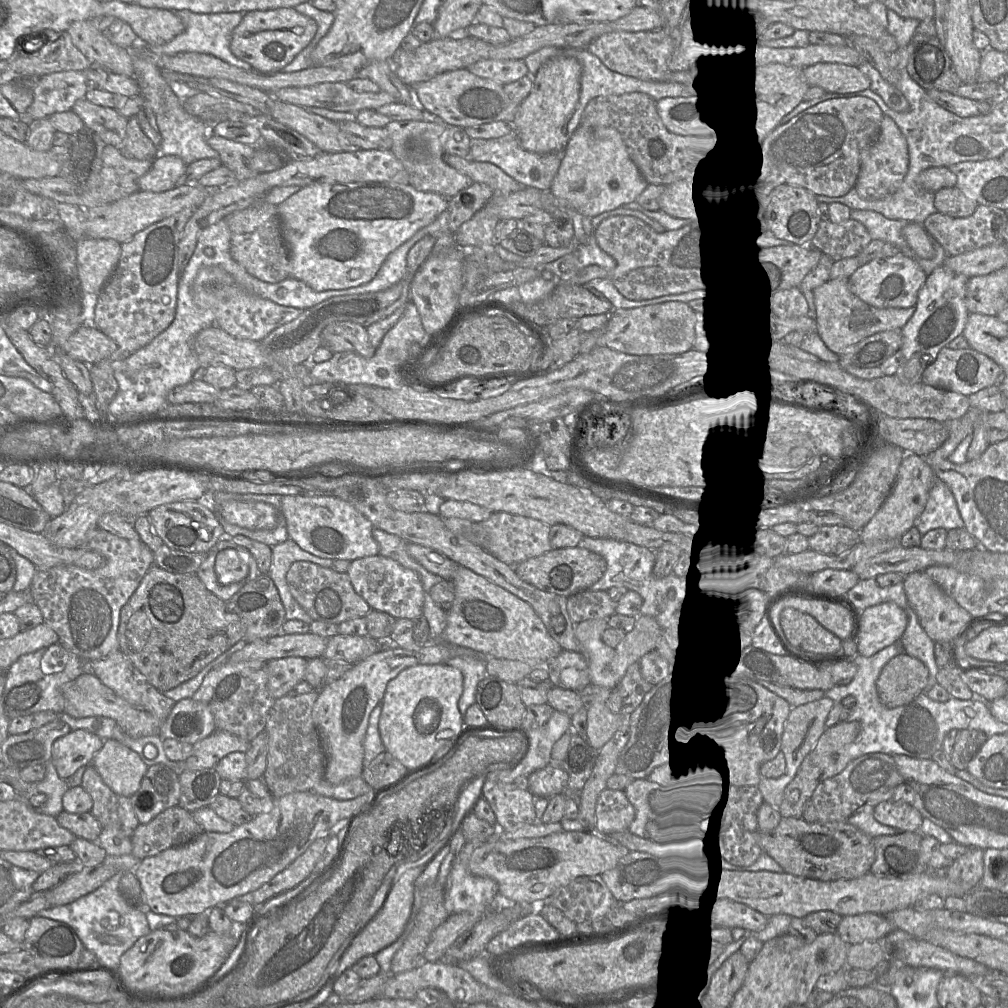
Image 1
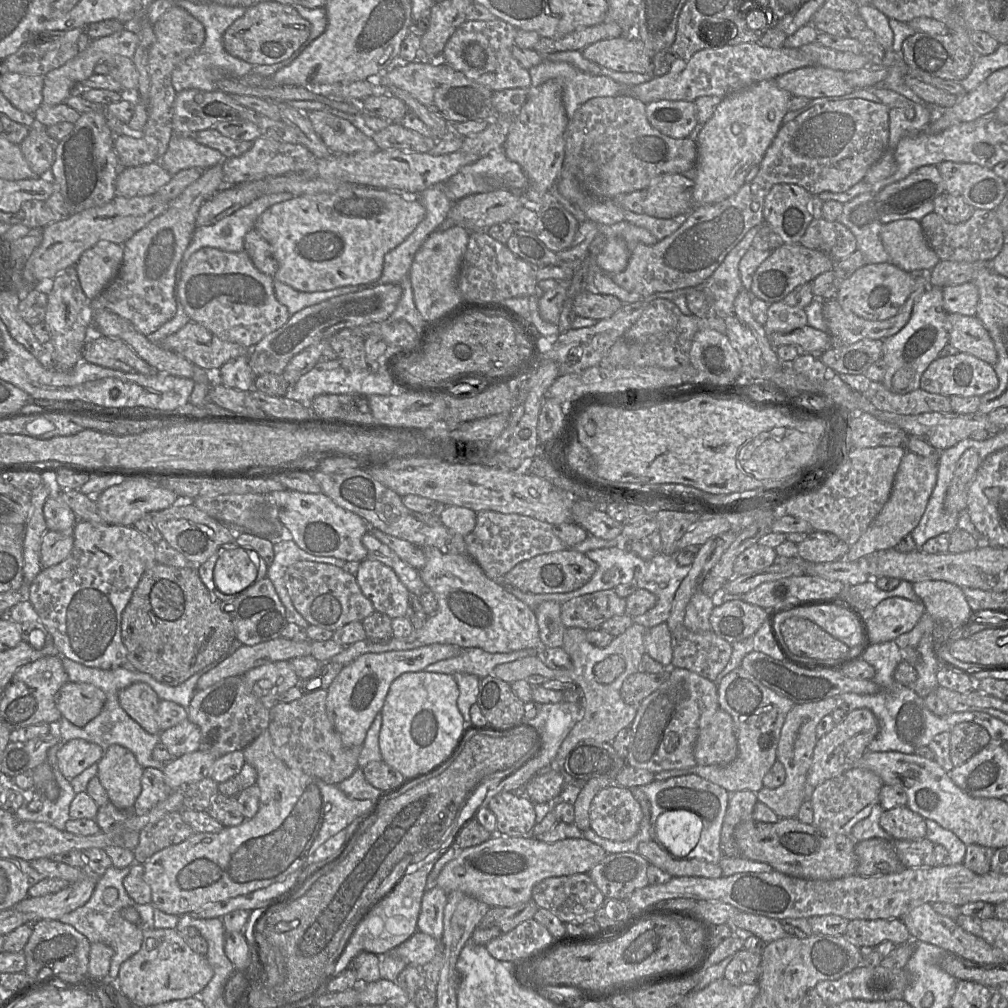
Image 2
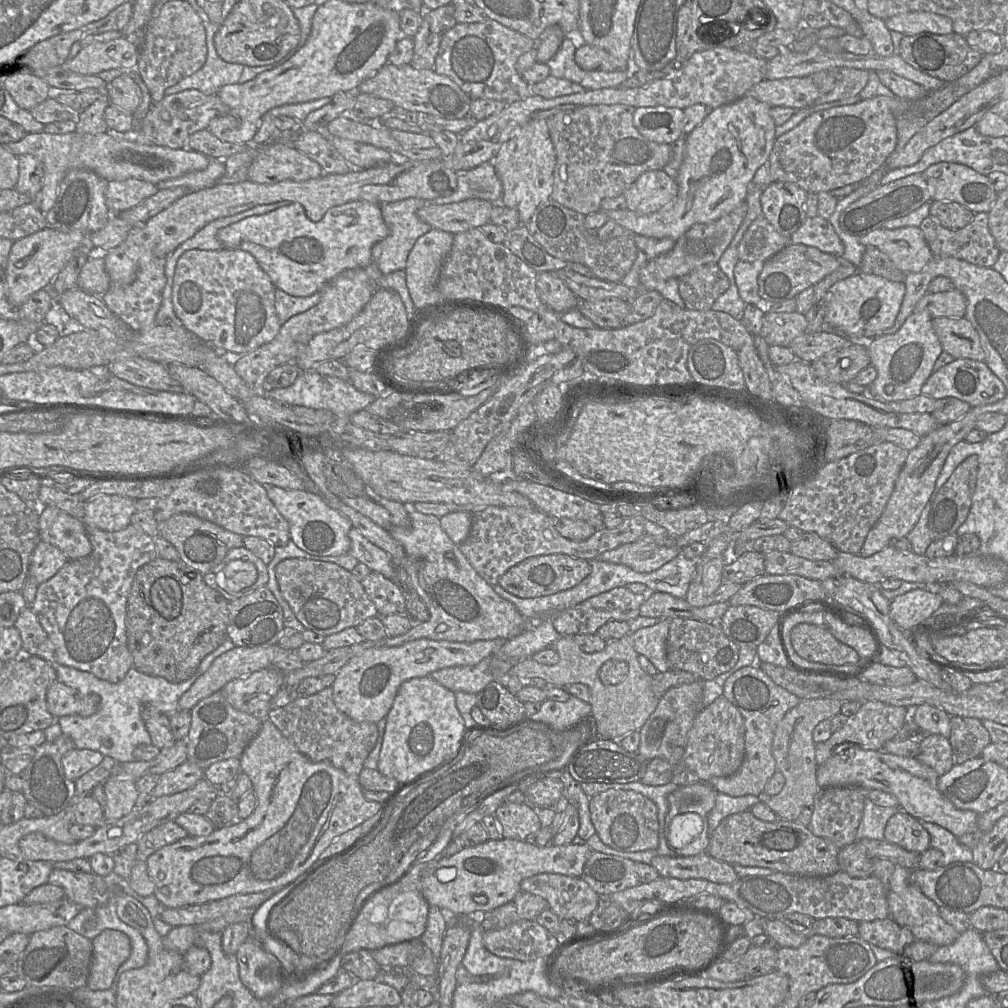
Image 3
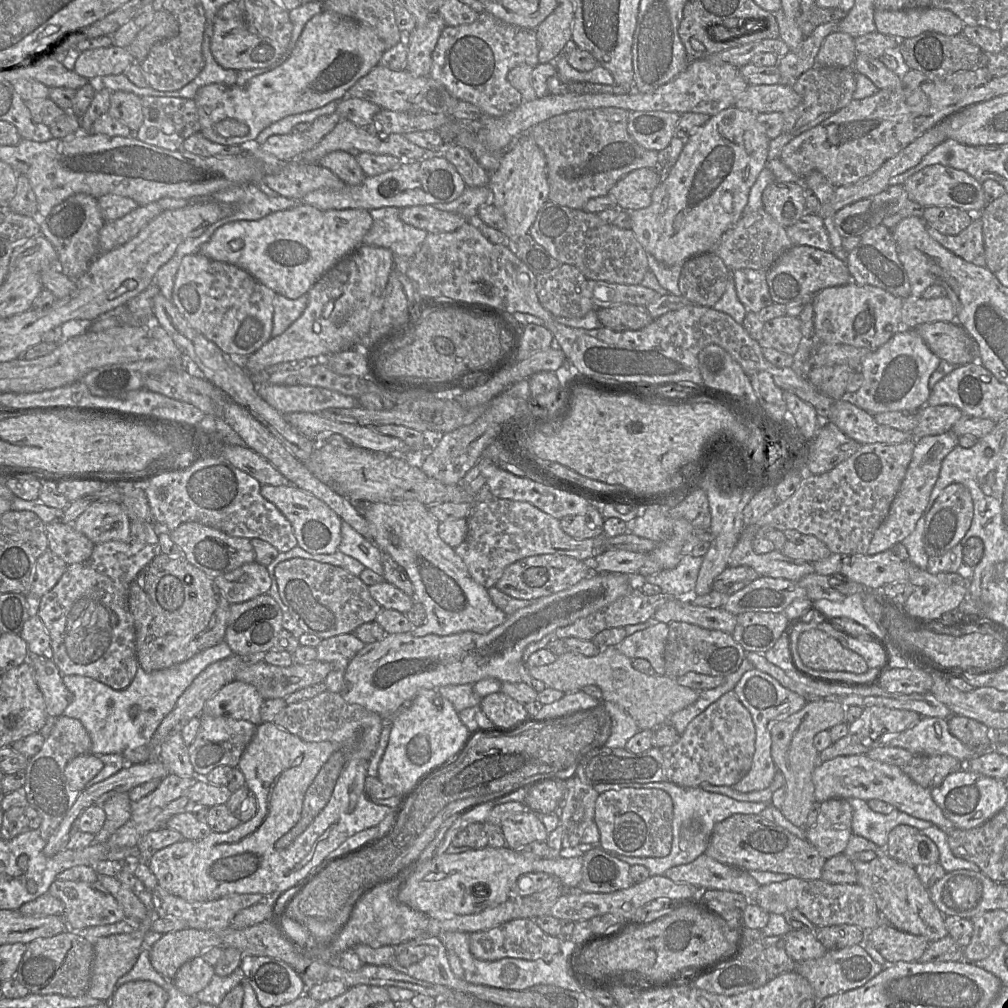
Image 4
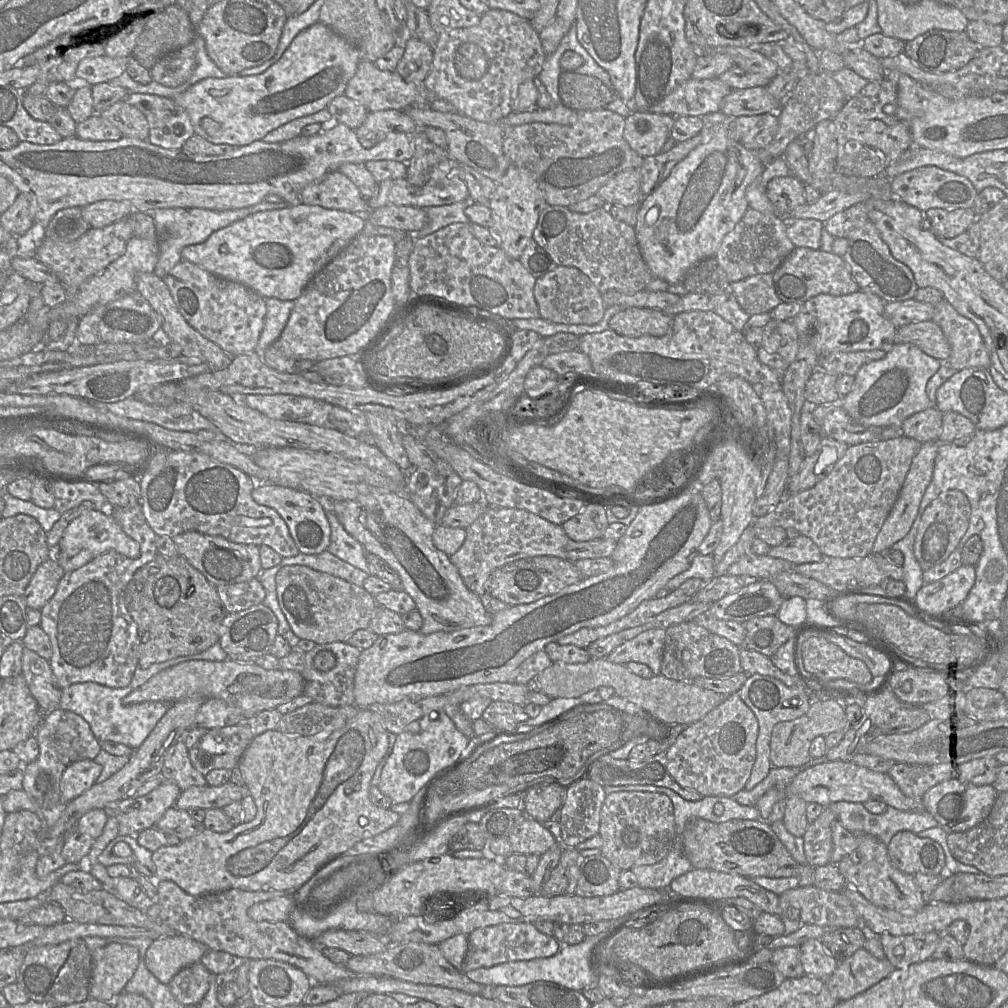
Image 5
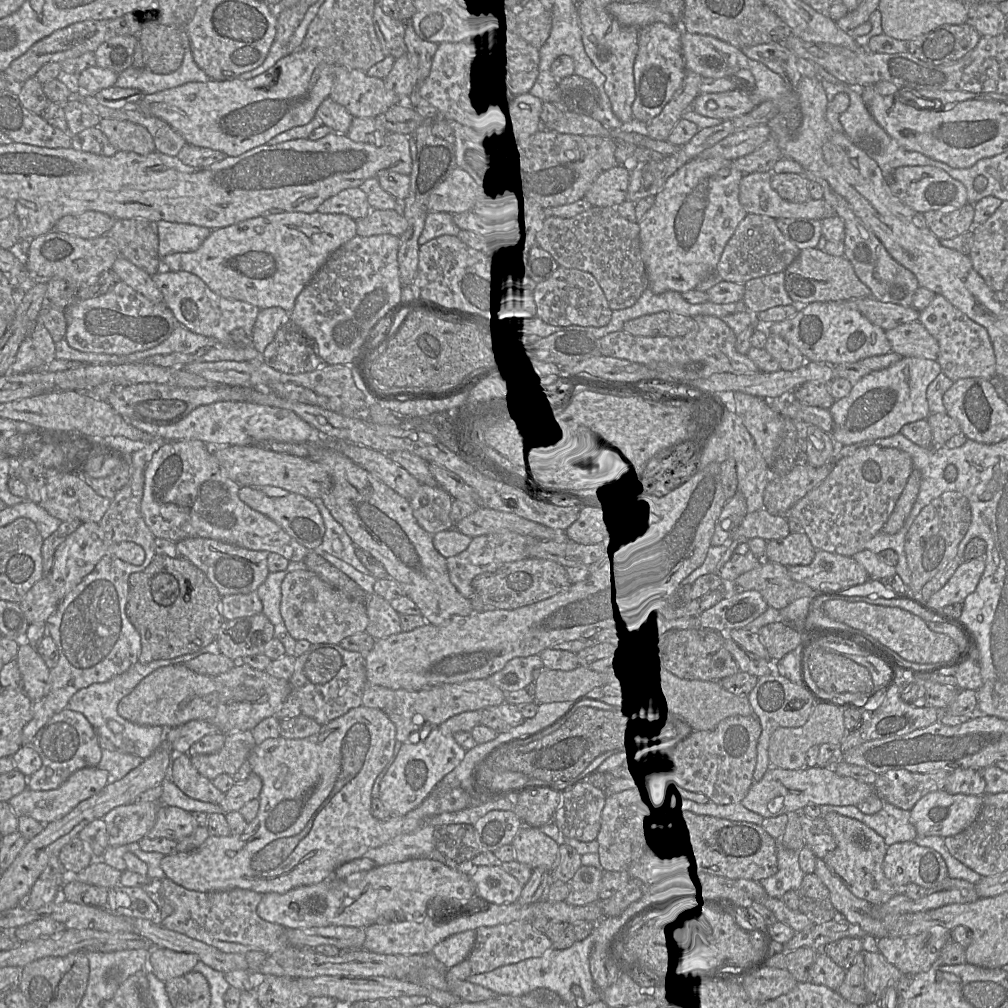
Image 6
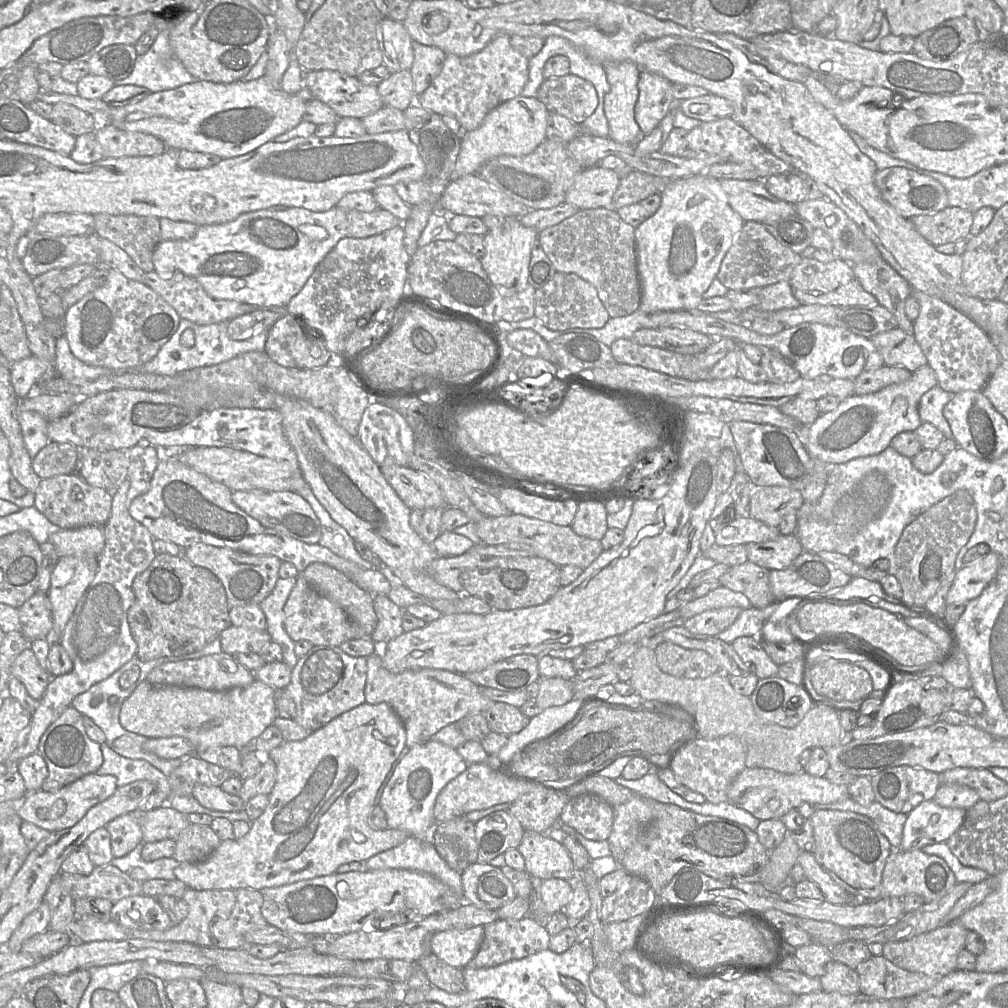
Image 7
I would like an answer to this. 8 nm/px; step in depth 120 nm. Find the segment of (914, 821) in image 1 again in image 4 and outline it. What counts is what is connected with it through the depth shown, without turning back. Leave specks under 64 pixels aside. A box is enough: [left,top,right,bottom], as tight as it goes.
[885,824,939,868]

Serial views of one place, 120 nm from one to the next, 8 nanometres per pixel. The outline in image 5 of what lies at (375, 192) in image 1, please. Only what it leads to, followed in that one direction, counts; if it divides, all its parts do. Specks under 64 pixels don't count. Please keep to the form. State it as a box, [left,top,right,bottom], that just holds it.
[181,204,365,301]

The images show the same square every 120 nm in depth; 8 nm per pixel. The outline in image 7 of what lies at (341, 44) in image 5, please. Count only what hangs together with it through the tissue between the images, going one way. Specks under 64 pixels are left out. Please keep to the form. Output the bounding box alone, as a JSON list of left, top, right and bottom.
[99,76,313,159]

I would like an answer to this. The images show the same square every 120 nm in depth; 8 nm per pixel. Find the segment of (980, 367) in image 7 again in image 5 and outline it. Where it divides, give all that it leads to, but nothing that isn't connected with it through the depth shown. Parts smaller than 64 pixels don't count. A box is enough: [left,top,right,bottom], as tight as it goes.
[932,300,990,371]

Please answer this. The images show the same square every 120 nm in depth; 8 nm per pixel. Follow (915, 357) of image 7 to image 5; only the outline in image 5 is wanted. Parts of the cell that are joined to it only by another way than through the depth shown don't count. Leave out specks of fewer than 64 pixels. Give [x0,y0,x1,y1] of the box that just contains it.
[894,320,951,362]

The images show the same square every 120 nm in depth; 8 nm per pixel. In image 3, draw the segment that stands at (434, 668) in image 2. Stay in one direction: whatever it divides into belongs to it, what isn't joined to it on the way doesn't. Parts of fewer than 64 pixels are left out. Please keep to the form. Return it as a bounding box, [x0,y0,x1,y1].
[429,656,492,694]

